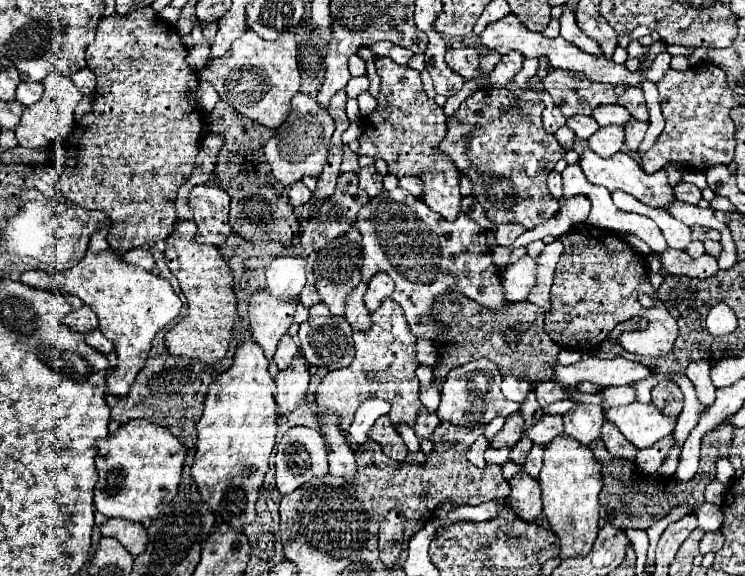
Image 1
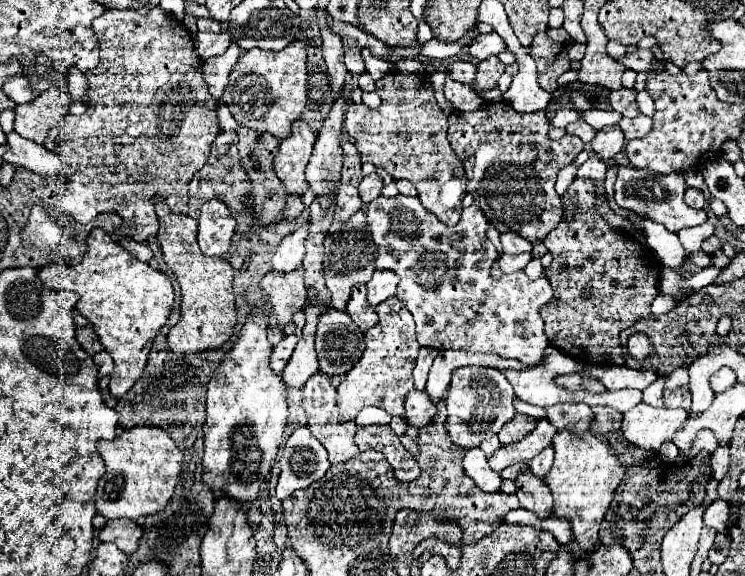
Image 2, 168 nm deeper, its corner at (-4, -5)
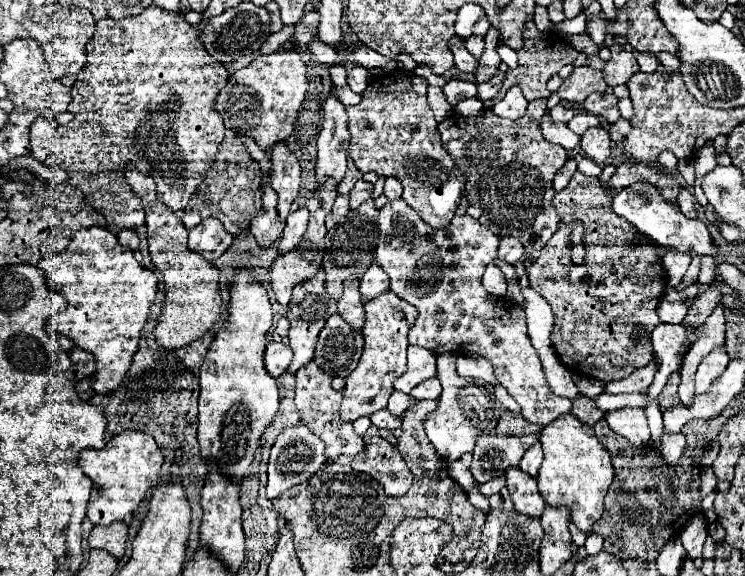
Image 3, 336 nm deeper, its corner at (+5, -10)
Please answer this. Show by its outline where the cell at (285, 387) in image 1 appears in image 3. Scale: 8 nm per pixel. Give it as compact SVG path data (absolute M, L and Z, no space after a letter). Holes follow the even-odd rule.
M318 270L316 276L312 280L306 280L302 284L298 284L292 292L292 300L288 304L288 312L286 312L286 318L290 320L290 332L288 332L288 338L290 338L290 348L292 348L293 358L292 364L290 364L290 372L296 372L302 364L308 364L314 356L314 350L316 350L316 340L318 340L318 334L320 330L324 328L328 316L332 316L336 312L336 300L332 300L332 296L328 296L326 292L326 284L324 284L324 272Z

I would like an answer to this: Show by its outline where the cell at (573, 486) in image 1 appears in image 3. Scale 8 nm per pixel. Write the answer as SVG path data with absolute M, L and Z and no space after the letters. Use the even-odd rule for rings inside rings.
M566 412L558 416L540 434L540 444L544 448L544 462L538 472L538 488L544 500L552 506L566 506L572 510L572 522L584 532L592 532L592 524L600 520L604 512L604 496L614 478L614 466L610 462L608 450L598 442L592 426L582 424Z

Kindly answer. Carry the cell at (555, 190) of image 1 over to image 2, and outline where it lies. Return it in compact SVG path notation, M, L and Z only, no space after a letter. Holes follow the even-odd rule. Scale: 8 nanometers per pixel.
M565 165L559 173L557 173L557 183L555 183L555 191L559 193L559 195L563 195L565 193L565 189L573 183L573 179L575 179L575 173L577 173L577 167L575 165Z

